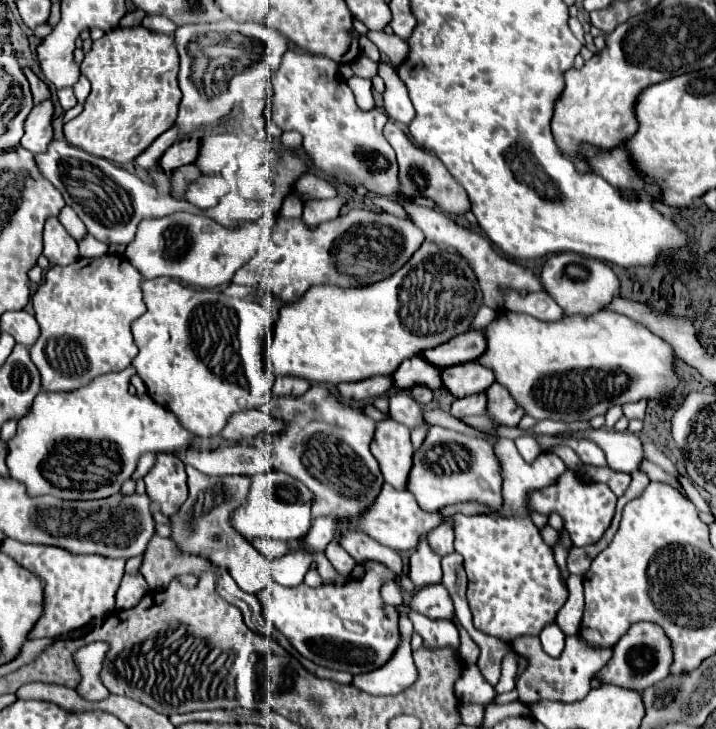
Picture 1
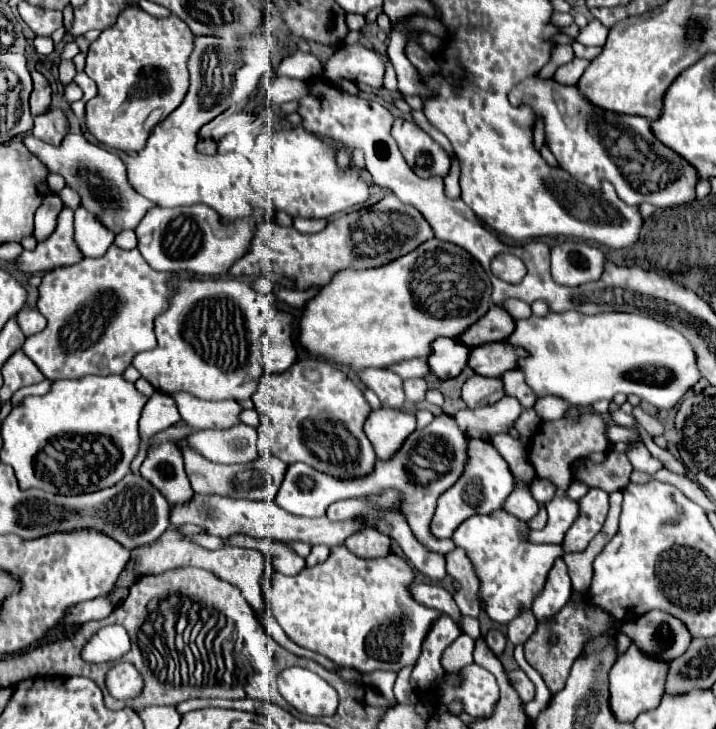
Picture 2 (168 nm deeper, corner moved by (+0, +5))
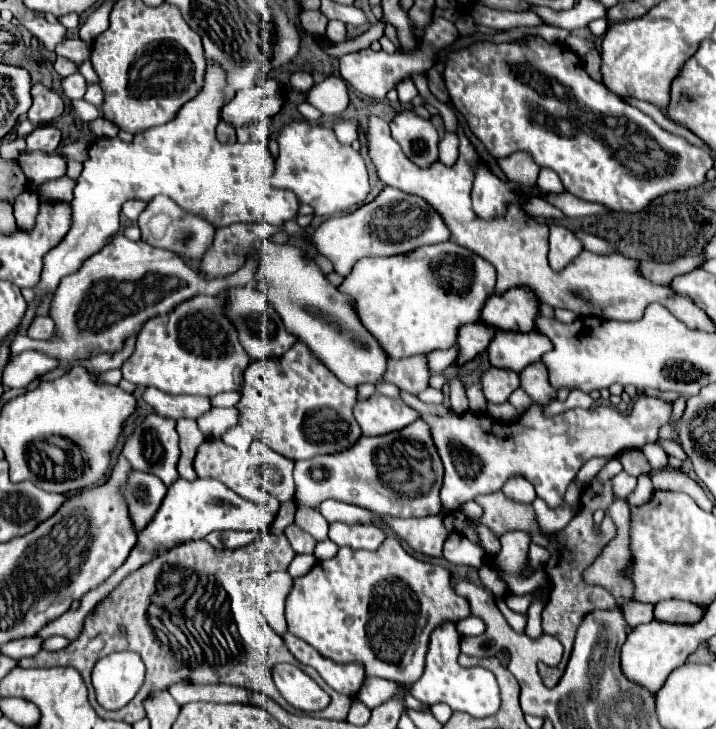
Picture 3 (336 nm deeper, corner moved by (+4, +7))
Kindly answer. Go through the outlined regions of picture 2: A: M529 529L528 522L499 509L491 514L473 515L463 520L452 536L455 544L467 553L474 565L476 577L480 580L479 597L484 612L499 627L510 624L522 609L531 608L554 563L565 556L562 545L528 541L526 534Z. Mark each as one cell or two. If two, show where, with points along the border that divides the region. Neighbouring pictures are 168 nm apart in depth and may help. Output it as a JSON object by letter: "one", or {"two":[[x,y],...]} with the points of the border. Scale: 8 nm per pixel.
{"A":"one"}

